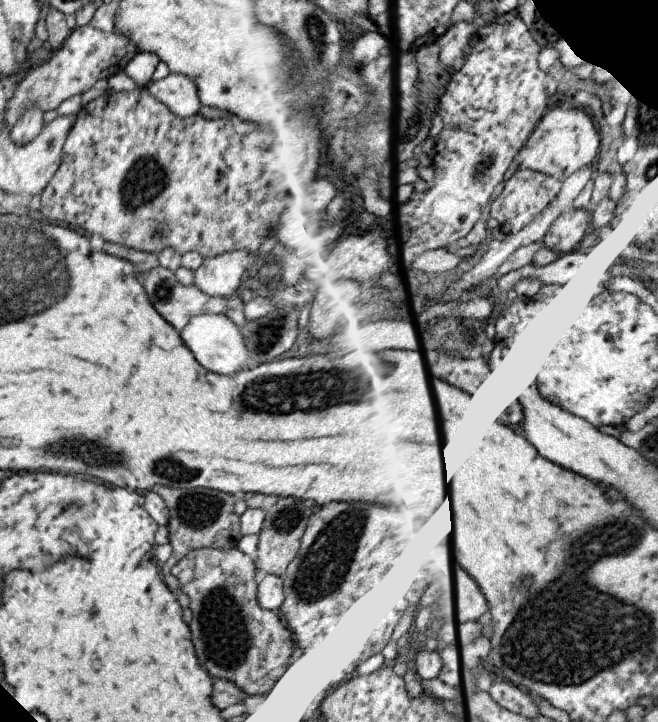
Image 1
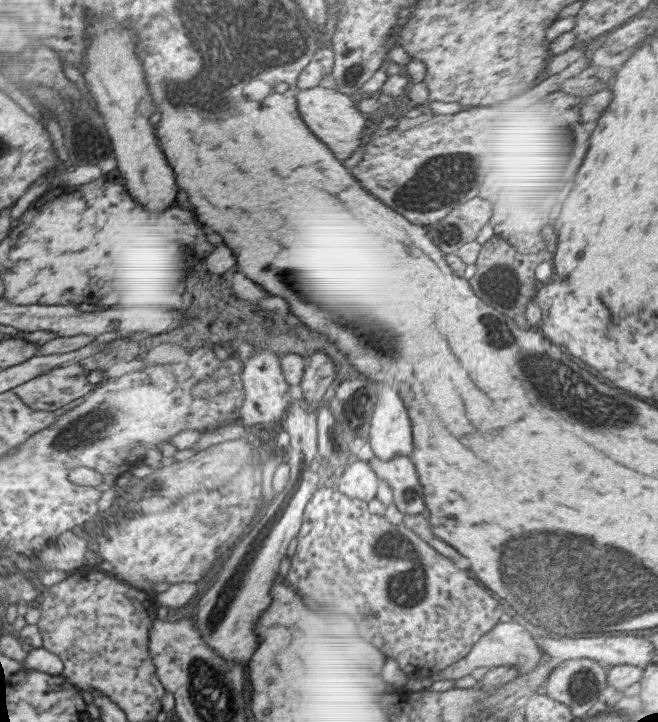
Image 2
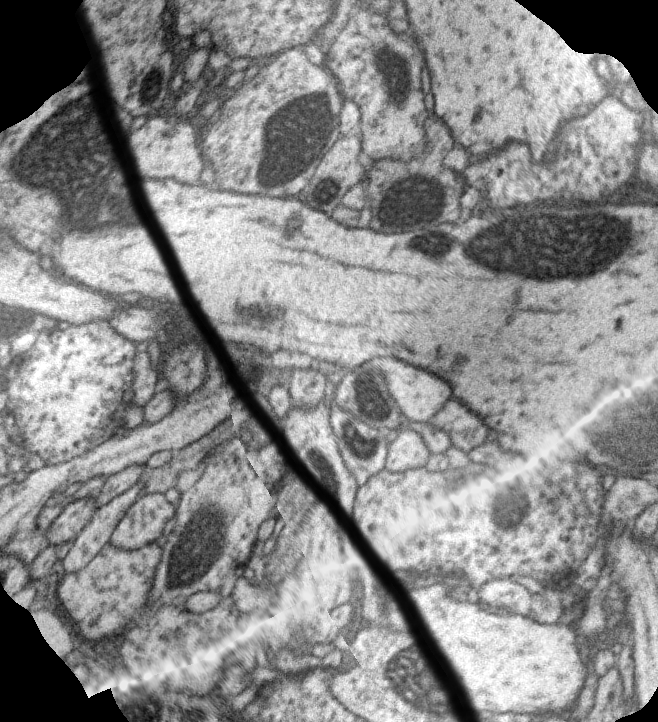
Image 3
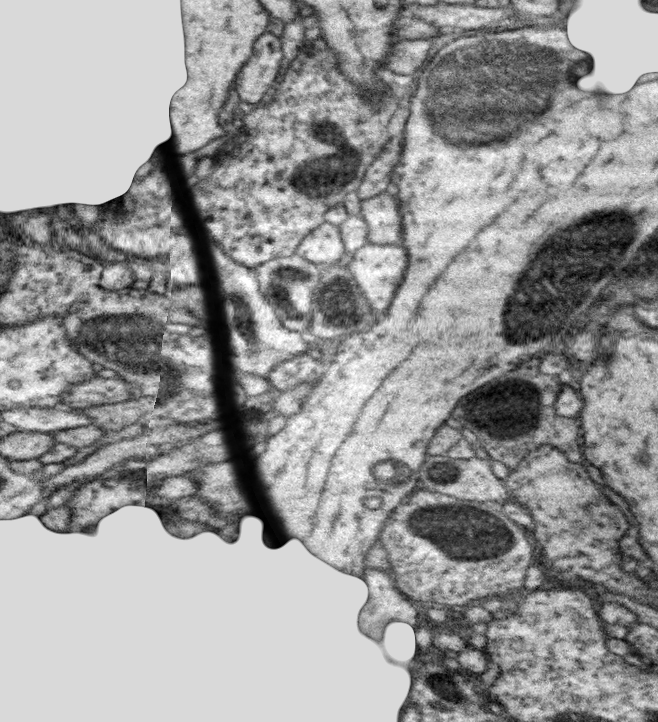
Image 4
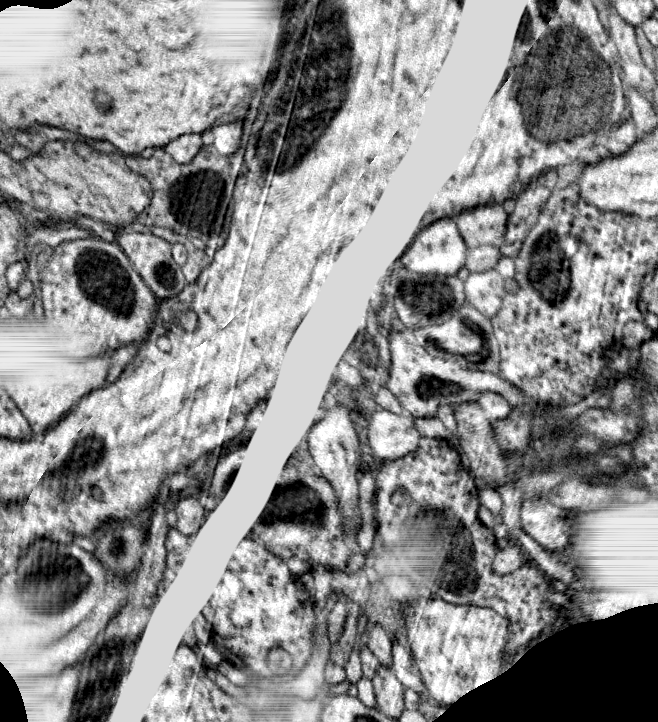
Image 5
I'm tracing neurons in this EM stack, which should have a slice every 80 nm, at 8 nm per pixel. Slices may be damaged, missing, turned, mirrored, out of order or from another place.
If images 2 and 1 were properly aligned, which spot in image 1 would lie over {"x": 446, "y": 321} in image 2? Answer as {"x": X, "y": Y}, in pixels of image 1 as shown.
{"x": 229, "y": 448}

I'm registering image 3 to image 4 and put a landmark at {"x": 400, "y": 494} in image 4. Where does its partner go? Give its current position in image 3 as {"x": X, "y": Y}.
{"x": 283, "y": 202}

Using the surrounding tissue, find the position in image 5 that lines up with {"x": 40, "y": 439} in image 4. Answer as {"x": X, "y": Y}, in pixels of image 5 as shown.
{"x": 386, "y": 668}

